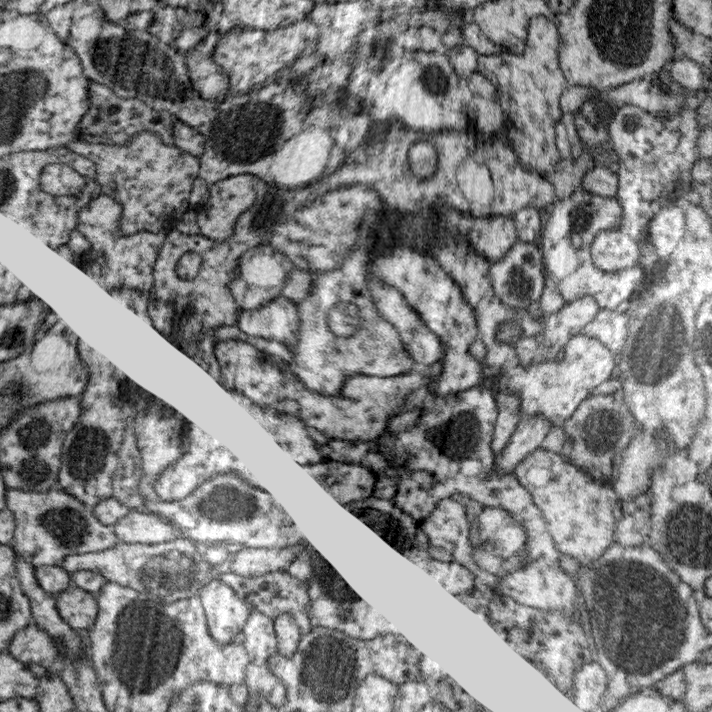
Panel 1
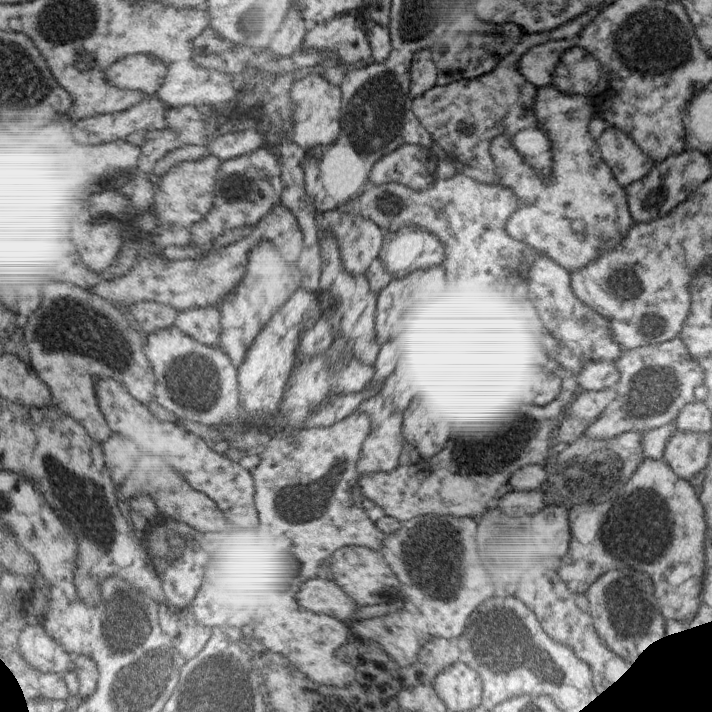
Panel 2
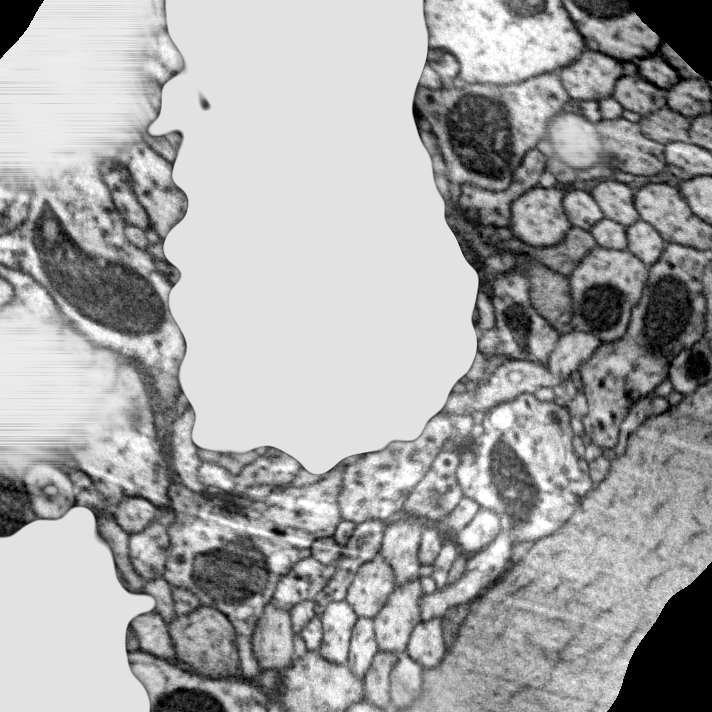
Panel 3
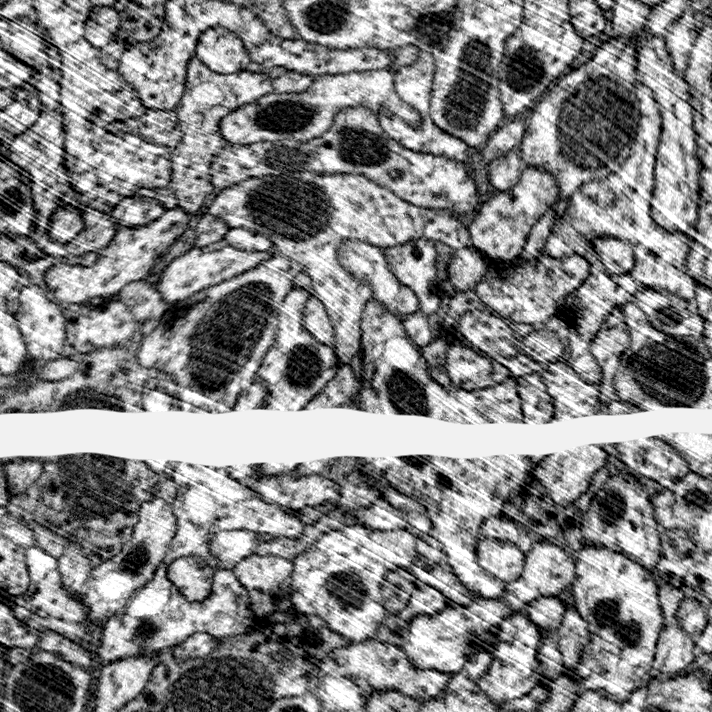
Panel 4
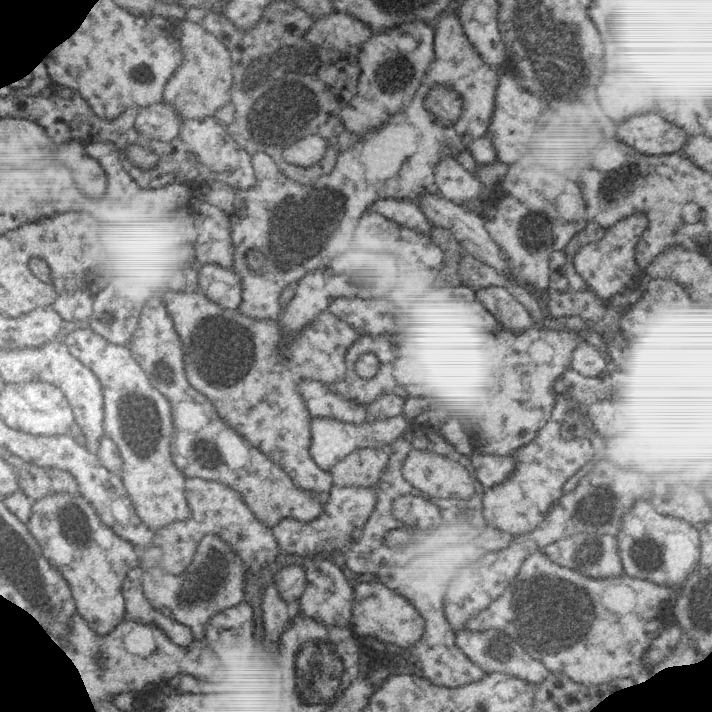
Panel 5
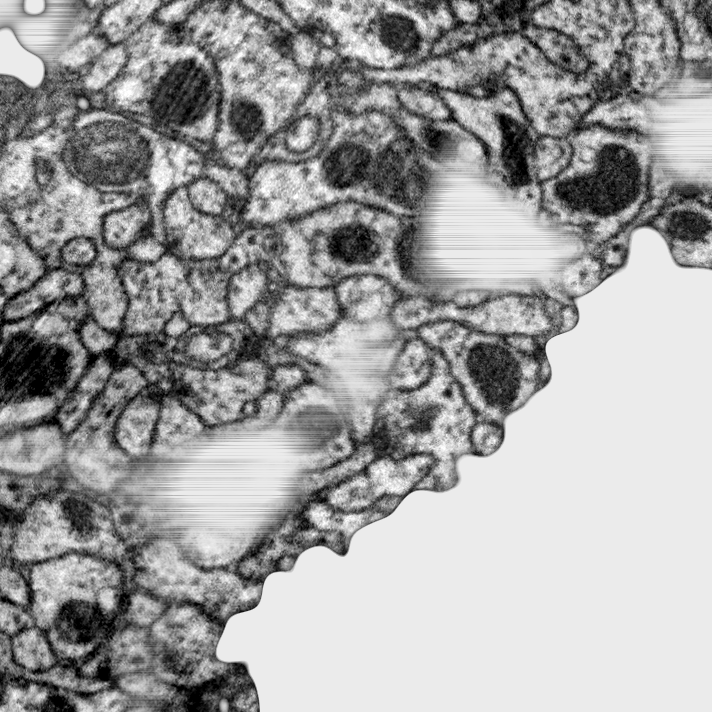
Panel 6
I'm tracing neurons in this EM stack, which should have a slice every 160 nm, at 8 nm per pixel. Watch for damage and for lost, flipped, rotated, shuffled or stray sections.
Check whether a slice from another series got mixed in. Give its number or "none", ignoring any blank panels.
3

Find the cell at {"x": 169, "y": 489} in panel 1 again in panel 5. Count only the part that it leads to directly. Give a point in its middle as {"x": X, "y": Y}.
{"x": 500, "y": 387}

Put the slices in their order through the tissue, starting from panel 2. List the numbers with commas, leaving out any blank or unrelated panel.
2, 1, 5, 4, 6

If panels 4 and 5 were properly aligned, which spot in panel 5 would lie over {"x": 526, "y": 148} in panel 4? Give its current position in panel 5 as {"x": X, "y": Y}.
{"x": 291, "y": 601}

